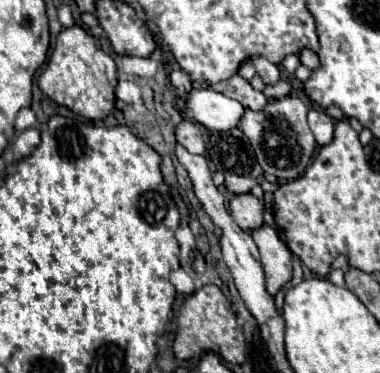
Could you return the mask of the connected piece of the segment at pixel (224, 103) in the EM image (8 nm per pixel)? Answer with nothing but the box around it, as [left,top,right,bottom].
[187,89,245,131]

